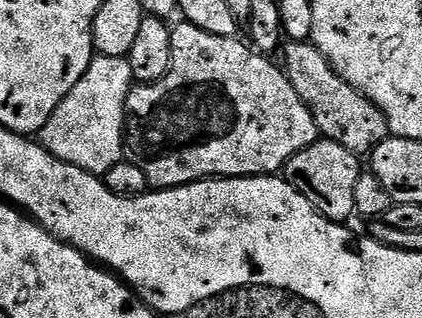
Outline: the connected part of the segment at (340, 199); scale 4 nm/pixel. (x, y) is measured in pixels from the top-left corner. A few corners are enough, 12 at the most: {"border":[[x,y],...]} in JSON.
{"border":[[318,137],[283,177],[325,218],[357,209],[362,159]]}

